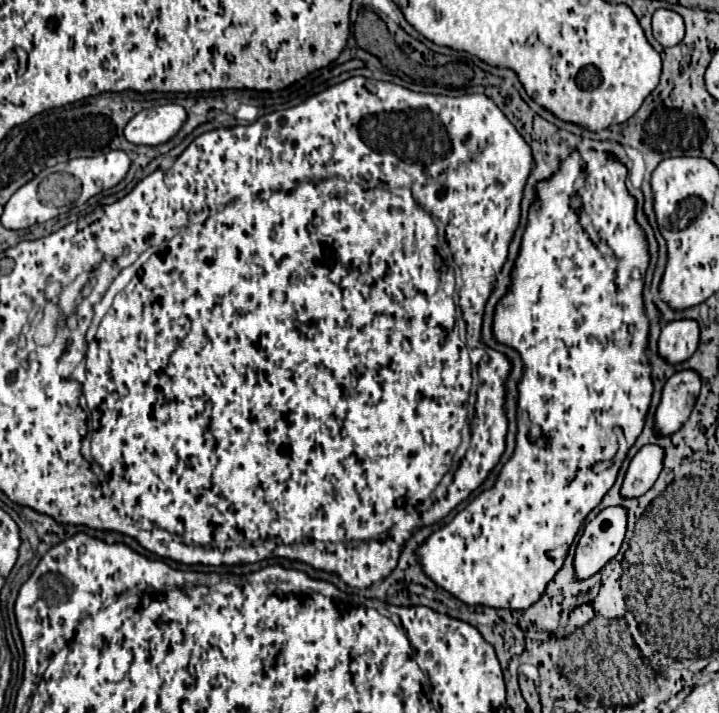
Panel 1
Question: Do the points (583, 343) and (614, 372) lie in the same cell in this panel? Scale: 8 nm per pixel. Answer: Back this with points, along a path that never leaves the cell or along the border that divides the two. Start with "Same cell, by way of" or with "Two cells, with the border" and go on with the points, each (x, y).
Same cell, by way of (603, 358), (621, 370)

